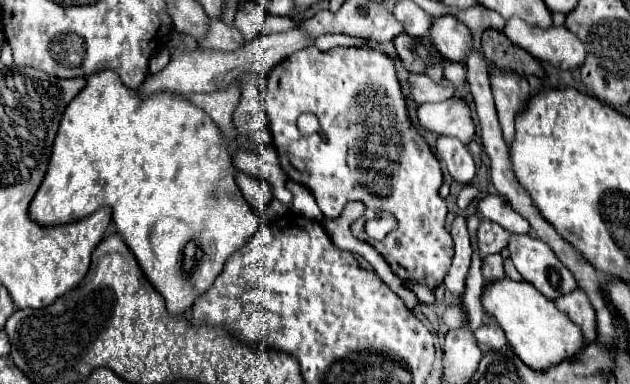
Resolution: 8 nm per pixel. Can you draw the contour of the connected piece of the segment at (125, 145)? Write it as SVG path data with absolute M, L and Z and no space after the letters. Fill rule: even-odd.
M98 71L94 75L88 77L88 83L86 87L82 89L82 93L78 93L78 97L74 97L74 101L70 101L70 105L66 107L66 113L62 115L62 121L60 121L60 127L58 127L58 133L56 133L56 139L54 139L54 145L52 145L52 157L50 157L50 163L48 163L48 169L46 169L46 175L44 175L44 181L40 185L40 189L36 191L32 203L30 203L30 209L28 209L28 215L32 217L34 223L42 225L42 227L50 227L50 225L66 225L66 223L74 223L74 221L80 221L88 215L92 215L94 211L102 209L102 207L110 207L112 211L112 223L114 223L114 229L116 233L124 239L124 243L128 245L128 249L134 253L134 257L138 259L138 265L142 267L144 275L148 277L148 281L152 283L152 287L164 297L166 301L166 309L170 315L186 315L196 299L200 295L204 295L210 285L214 283L214 279L218 277L218 273L224 269L228 257L236 251L240 251L246 241L252 237L252 233L256 229L260 229L262 225L268 225L272 223L274 219L286 215L290 210L287 209L278 200L273 199L272 202L262 211L262 222L258 228L258 215L254 215L254 211L250 209L250 205L244 201L238 185L234 183L234 165L230 161L230 153L228 149L224 147L222 143L222 135L218 133L216 125L206 117L206 113L202 113L202 109L190 105L190 101L186 101L182 95L172 95L172 93L160 93L160 95L154 95L154 97L146 97L146 99L140 99L136 95L136 91L128 89L122 85L120 77L114 73L114 71ZM194 241L196 247L202 251L202 257L198 261L198 267L196 271L192 273L192 277L186 277L184 271L182 271L182 251L184 251L184 245Z

